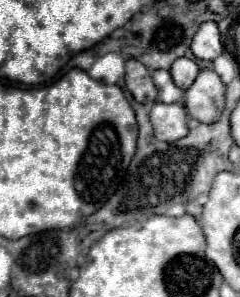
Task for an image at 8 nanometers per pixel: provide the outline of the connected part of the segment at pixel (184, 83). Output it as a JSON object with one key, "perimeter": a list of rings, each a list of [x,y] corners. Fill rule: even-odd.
{"perimeter":[[[181,57],[181,59],[177,59],[177,61],[171,65],[169,73],[171,73],[175,85],[177,85],[181,91],[187,91],[187,89],[193,85],[195,77],[199,75],[199,67],[197,67],[195,61]]]}

